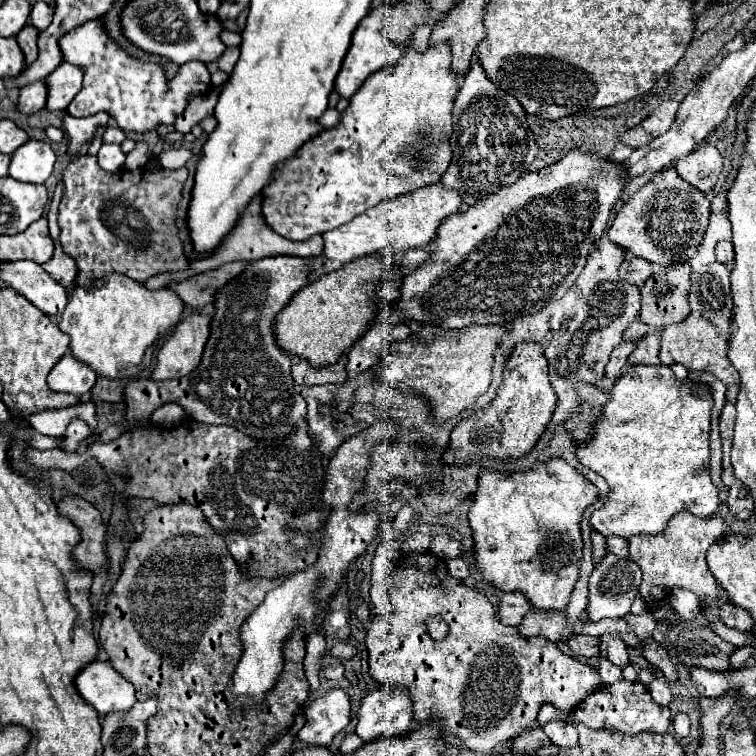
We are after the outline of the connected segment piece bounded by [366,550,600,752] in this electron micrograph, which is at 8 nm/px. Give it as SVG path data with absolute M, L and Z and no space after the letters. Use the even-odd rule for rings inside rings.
M430 550L402 556L398 568L388 576L384 594L396 610L388 616L376 616L366 632L370 674L376 682L390 688L396 684L406 686L418 722L426 722L434 716L444 718L444 738L452 746L488 752L500 742L512 740L530 728L542 704L550 702L560 710L570 710L600 686L600 676L592 666L560 652L554 642L544 636L526 638L518 632L518 626L504 626L498 618L498 608L482 592L450 576L444 558L438 558ZM432 616L440 616L450 626L444 640L434 640L426 632L426 618Z

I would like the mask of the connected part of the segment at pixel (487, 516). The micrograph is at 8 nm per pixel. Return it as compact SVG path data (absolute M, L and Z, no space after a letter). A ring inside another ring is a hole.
M552 456L548 462L540 462L540 464L534 464L532 468L528 470L518 470L518 472L510 472L510 474L504 474L504 472L498 472L494 468L480 468L480 474L478 474L478 490L474 494L474 502L470 506L470 512L468 512L468 520L470 520L470 526L474 530L474 542L476 542L476 566L478 570L482 572L484 580L486 582L492 582L496 588L504 590L504 592L512 592L512 590L522 590L528 600L532 602L534 608L542 608L542 610L562 610L568 606L568 596L578 580L578 568L580 568L580 560L582 560L582 534L580 534L580 520L582 520L582 514L584 510L598 500L598 488L586 480L576 468L572 468L568 462L560 460L558 456Z

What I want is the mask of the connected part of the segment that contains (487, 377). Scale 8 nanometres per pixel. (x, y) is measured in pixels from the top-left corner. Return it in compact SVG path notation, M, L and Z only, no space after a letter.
M426 324L418 334L410 334L408 340L394 342L384 350L378 378L390 388L422 394L430 400L436 422L444 422L472 406L474 400L488 390L492 382L494 352L506 336L508 328L504 324L470 324L466 328L440 328Z

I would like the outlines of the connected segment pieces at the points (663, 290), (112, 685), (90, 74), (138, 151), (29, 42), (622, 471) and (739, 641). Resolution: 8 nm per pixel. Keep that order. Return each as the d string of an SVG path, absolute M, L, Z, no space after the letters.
M690 264L666 266L660 276L650 276L642 292L640 320L654 328L676 326L690 316Z
M94 660L78 672L76 690L92 708L100 712L100 716L116 710L128 710L136 702L134 686L124 680L110 662L102 660Z
M88 20L88 22L84 22L80 28L74 28L74 30L68 32L66 36L62 36L62 38L58 40L58 44L60 44L60 50L62 50L64 62L76 64L76 66L80 66L82 72L84 72L82 89L68 106L68 114L82 118L82 116L92 116L92 114L96 114L96 112L106 112L106 114L110 114L110 116L118 122L118 126L120 126L124 132L144 134L144 132L154 130L154 96L156 96L160 90L164 90L164 84L166 84L166 76L164 76L164 68L162 68L162 66L152 64L152 62L138 62L138 60L130 58L126 52L122 52L122 50L106 36L106 32L104 32L100 20Z
M136 142L136 148L126 156L126 162L124 162L124 168L126 170L136 170L136 168L142 168L148 164L148 154L146 154L146 144L144 142Z
M26 24L22 32L16 34L16 42L26 56L26 66L32 64L32 60L36 60L36 38L38 38L38 30L32 24Z
M630 366L622 376L620 380L616 382L616 386L610 390L610 400L608 404L604 406L604 414L602 418L598 420L598 424L594 426L594 436L582 444L582 450L576 450L576 456L578 460L588 466L590 470L598 472L600 476L604 476L604 480L608 482L610 486L610 492L608 492L608 502L598 508L596 512L592 512L592 518L590 518L590 524L596 532L600 532L602 536L620 536L620 538L630 538L634 534L660 534L668 520L680 512L680 510L690 510L692 514L696 516L702 516L702 518L710 518L716 514L718 506L720 506L720 498L718 498L718 490L716 486L712 484L710 480L710 470L708 470L708 460L710 460L710 448L708 448L708 438L710 438L710 410L714 406L714 400L712 400L712 388L706 388L706 384L700 384L700 382L694 382L694 380L678 380L674 378L674 372L668 368L668 366Z
M710 622L710 628L712 628L720 638L724 638L724 640L726 640L726 642L730 642L730 644L734 644L736 648L746 646L746 644L748 644L748 640L750 640L748 632L740 632L740 630L728 628L726 624L722 626L722 622Z

